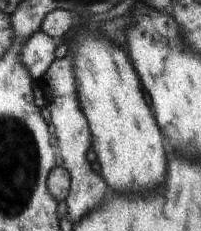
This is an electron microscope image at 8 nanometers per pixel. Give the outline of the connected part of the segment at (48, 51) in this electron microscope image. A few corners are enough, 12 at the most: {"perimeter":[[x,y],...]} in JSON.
{"perimeter":[[43,31],[21,49],[21,63],[40,80],[55,60],[56,40]]}

